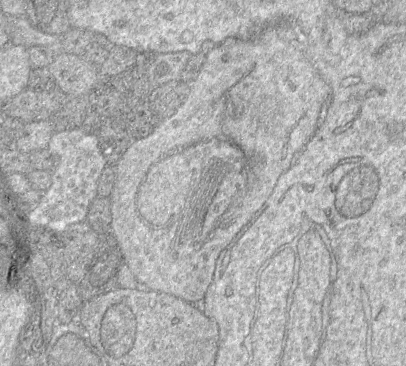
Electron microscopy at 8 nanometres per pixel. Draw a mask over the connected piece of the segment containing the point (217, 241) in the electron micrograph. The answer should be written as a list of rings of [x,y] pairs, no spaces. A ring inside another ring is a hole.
[[[275,22],[267,26],[263,32],[254,38],[228,38],[222,43],[216,44],[205,53],[205,60],[197,77],[191,82],[189,87],[189,94],[178,110],[169,118],[160,120],[152,129],[152,131],[144,138],[132,140],[127,150],[114,166],[115,180],[111,194],[109,196],[112,221],[110,225],[110,235],[112,239],[117,243],[123,258],[123,262],[128,265],[137,281],[140,284],[140,288],[147,288],[153,291],[158,291],[166,294],[176,296],[186,302],[193,303],[196,307],[204,312],[204,298],[209,288],[215,272],[216,262],[220,253],[233,241],[233,239],[244,229],[264,206],[270,194],[272,193],[276,182],[281,174],[283,174],[290,165],[294,162],[298,153],[301,151],[305,143],[311,138],[316,131],[322,118],[325,115],[328,103],[331,98],[331,88],[328,83],[321,77],[312,62],[306,55],[306,46],[301,41],[295,30],[292,29],[289,22]]]

